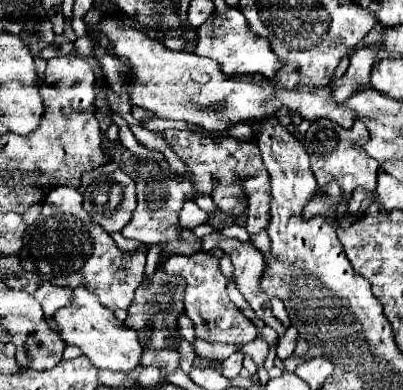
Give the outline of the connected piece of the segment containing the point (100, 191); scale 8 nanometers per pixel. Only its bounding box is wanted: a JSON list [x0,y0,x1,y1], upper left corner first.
[84,168,136,232]

